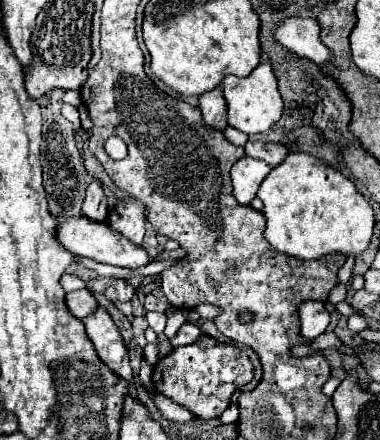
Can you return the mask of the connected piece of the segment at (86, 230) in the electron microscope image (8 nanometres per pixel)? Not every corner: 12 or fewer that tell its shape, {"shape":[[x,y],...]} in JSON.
{"shape":[[60,220],[56,238],[72,254],[140,268],[142,246],[106,222]]}

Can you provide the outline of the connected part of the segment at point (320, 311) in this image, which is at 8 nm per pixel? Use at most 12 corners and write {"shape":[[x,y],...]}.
{"shape":[[320,300],[298,308],[302,336],[314,340],[330,324],[330,312]]}

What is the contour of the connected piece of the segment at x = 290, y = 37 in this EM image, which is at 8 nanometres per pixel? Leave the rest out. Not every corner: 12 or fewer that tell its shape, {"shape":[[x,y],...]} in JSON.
{"shape":[[286,18],[274,40],[314,64],[330,60],[314,18]]}

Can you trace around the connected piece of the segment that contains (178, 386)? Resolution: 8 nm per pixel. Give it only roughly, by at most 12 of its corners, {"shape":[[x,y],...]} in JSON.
{"shape":[[210,336],[152,374],[200,420],[220,418],[252,378],[248,354]]}

